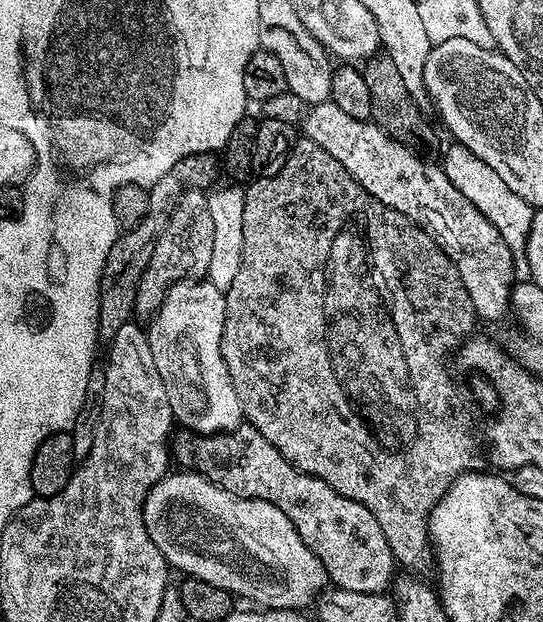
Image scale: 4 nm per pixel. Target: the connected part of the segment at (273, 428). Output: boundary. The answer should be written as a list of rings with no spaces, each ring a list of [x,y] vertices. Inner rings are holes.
[[[295,139],[294,147],[286,155],[285,166],[275,176],[251,179],[245,190],[242,219],[244,254],[236,279],[224,294],[226,317],[222,331],[222,357],[228,366],[232,386],[236,386],[236,398],[240,398],[245,423],[260,430],[260,434],[264,434],[264,438],[268,438],[268,442],[272,442],[272,446],[276,446],[276,450],[292,462],[292,466],[328,482],[336,494],[372,510],[376,522],[380,522],[380,530],[384,530],[384,538],[388,538],[395,561],[401,567],[403,564],[406,567],[403,569],[409,573],[426,574],[422,572],[435,567],[434,549],[430,543],[430,511],[436,502],[440,502],[448,482],[453,482],[465,472],[477,472],[484,464],[483,445],[480,440],[478,445],[474,428],[462,413],[459,385],[448,367],[448,357],[475,331],[476,313],[472,298],[468,298],[468,290],[464,290],[464,282],[460,282],[460,270],[456,270],[448,254],[444,254],[442,247],[427,232],[417,228],[404,214],[372,198],[372,194],[357,184],[352,174],[348,174],[348,170],[332,158],[332,154],[311,140]]]

